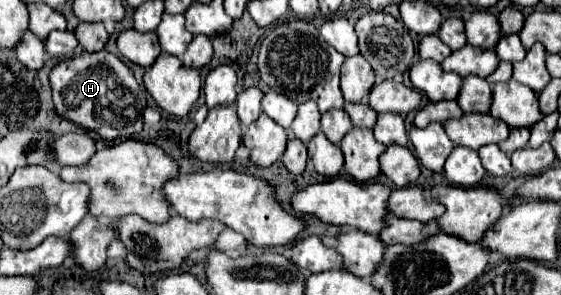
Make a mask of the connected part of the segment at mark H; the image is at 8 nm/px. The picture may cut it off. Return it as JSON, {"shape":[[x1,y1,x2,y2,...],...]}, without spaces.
{"shape":[[108,51,82,53,74,59,60,61,50,73,54,105,60,117,94,131,102,139,136,137,142,131,142,113,146,109,146,95,130,67]]}

